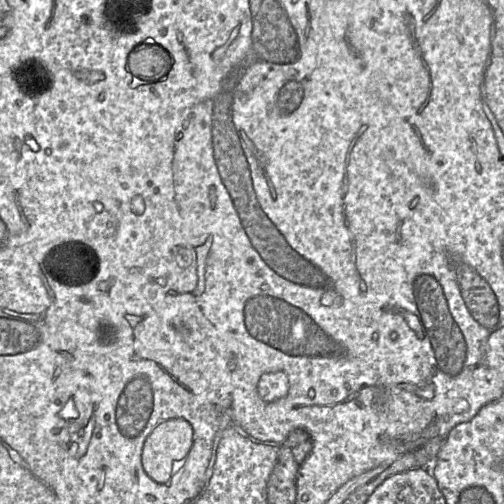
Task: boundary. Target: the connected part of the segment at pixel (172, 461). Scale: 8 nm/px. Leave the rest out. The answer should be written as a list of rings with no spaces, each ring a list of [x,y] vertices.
[[[182,418],[166,420],[146,438],[141,461],[146,474],[158,483],[166,483],[182,467],[193,444],[191,424]]]

